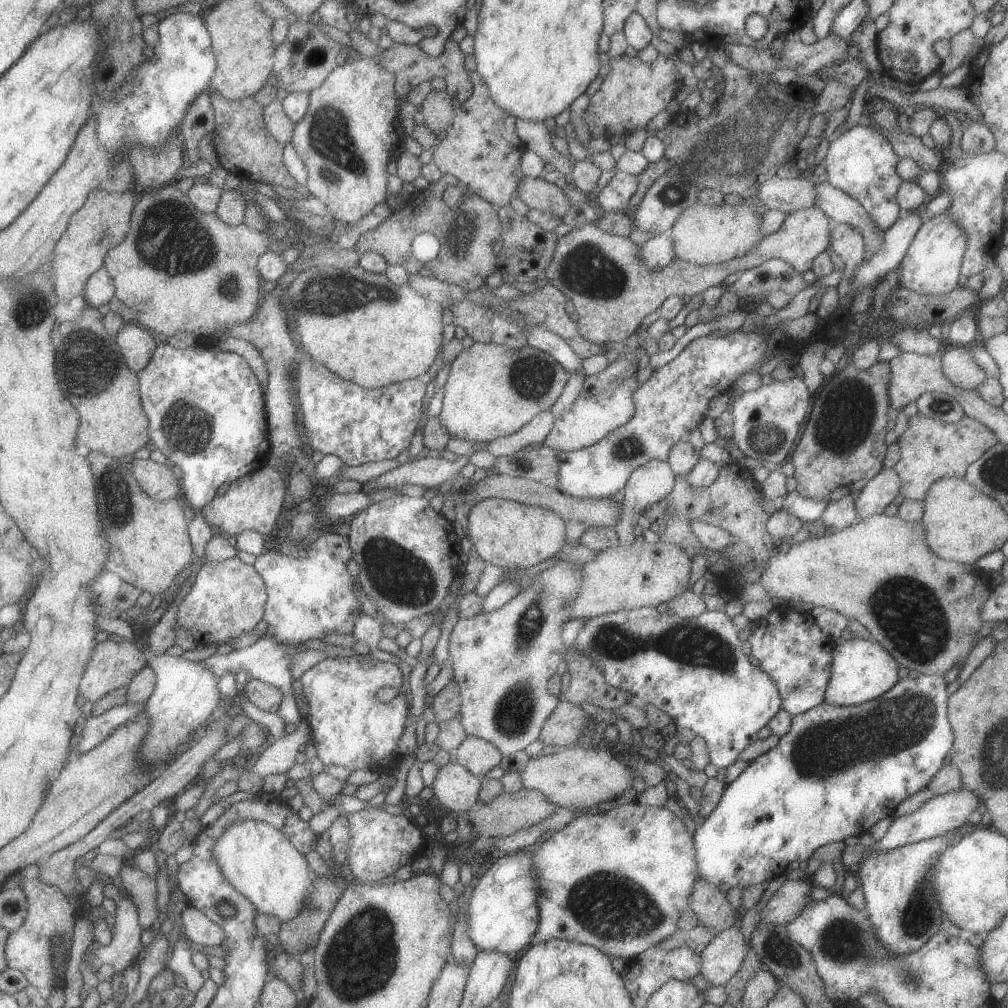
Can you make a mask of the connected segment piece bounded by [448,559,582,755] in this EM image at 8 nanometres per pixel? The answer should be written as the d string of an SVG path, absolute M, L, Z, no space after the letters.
M559 559L559 562L555 562L553 566L549 565L544 570L539 571L539 573L532 578L532 583L526 589L523 589L517 596L508 600L501 608L489 612L477 613L475 616L466 619L459 618L452 627L452 631L448 637L449 664L453 669L452 679L460 688L461 702L459 712L461 713L461 726L466 732L466 736L479 737L493 744L493 746L496 746L500 750L502 755L522 752L527 744L537 740L545 719L554 711L556 704L559 702L559 698L556 700L556 696L547 690L546 682L551 675L556 673L559 662L564 660L566 648L563 645L563 641L561 641L561 628L563 628L563 624L565 624L566 621L570 620L570 612L567 608L566 601L569 603L573 601L575 596L579 594L580 587L582 586L582 574L578 569L578 564L581 563L567 562Z

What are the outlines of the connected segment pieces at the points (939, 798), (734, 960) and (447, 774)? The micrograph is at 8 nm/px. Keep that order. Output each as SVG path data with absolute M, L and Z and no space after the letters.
M965 787L943 793L942 795L935 795L926 801L916 812L895 817L885 835L880 840L875 841L871 849L864 848L862 858L866 857L871 851L884 851L895 848L896 846L928 839L943 834L945 831L959 828L959 826L963 826L967 822L969 814L977 810L979 801L980 798Z
M729 927L719 931L701 950L700 974L712 986L725 985L739 970L745 958L745 940L739 929Z
M449 762L438 768L431 786L434 797L443 809L463 815L478 800L481 781L459 763Z

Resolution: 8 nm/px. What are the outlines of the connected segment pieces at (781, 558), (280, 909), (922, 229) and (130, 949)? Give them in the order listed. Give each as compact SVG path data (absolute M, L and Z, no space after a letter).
M883 512L862 518L857 524L848 526L843 530L834 530L834 533L829 536L820 538L808 538L799 544L790 542L790 548L787 552L775 550L770 556L770 559L760 569L760 576L752 579L769 593L770 598L782 598L784 601L800 600L813 605L821 605L825 608L840 612L848 619L857 620L861 626L864 626L870 634L870 638L876 643L879 643L900 667L905 667L907 670L915 670L919 675L941 675L951 667L957 665L960 661L965 660L965 656L973 650L973 647L979 641L977 632L983 626L982 618L980 617L980 607L989 598L993 586L987 573L979 571L973 564L961 564L945 559L940 559L936 554L931 552L931 549L926 545L926 536L921 520L917 522L909 522L901 520L897 515L887 516Z
M239 819L227 825L211 845L210 854L225 880L249 899L257 913L275 916L281 923L300 911L315 877L305 857L283 833L259 819Z
M947 211L924 218L900 260L897 270L898 286L926 295L944 295L956 289L967 239L963 229L954 223Z
M113 884L105 885L102 893L116 904L115 922L110 941L106 945L95 942L95 948L91 944L91 950L98 964L110 964L114 972L121 973L126 966L135 963L137 953L142 949L139 941L142 928L138 923L135 902L128 895L121 894Z

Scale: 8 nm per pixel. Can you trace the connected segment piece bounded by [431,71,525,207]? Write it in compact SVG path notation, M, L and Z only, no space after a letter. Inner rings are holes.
M473 71L468 75L472 82L471 96L453 111L451 126L445 138L434 146L431 162L439 172L451 174L492 205L509 205L511 199L517 199L518 186L525 177L519 166L525 148L514 127L516 118L492 102L479 73Z

